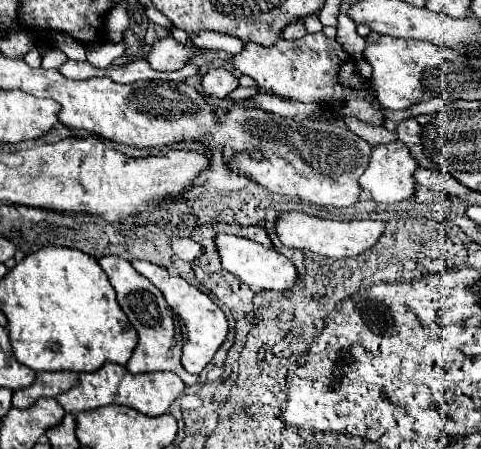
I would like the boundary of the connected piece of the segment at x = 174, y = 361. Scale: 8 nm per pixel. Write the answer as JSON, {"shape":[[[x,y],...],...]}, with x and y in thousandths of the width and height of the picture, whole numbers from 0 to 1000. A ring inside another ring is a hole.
{"shape":[[[208,572],[204,590],[225,612],[225,626],[229,626],[229,635],[241,648],[245,679],[254,684],[254,693],[266,706],[266,715],[279,724],[279,733],[287,742],[287,768],[283,768],[274,795],[266,800],[262,822],[270,831],[279,831],[279,835],[283,831],[308,831],[308,826],[358,826],[391,862],[407,857],[416,849],[416,840],[378,822],[378,808],[374,808],[378,751],[370,742],[370,710],[362,706],[358,688],[349,688],[341,661],[333,661],[333,648],[312,626],[299,626],[299,617],[291,617],[274,599],[270,581],[262,581],[262,577],[249,577],[249,572]]]}

